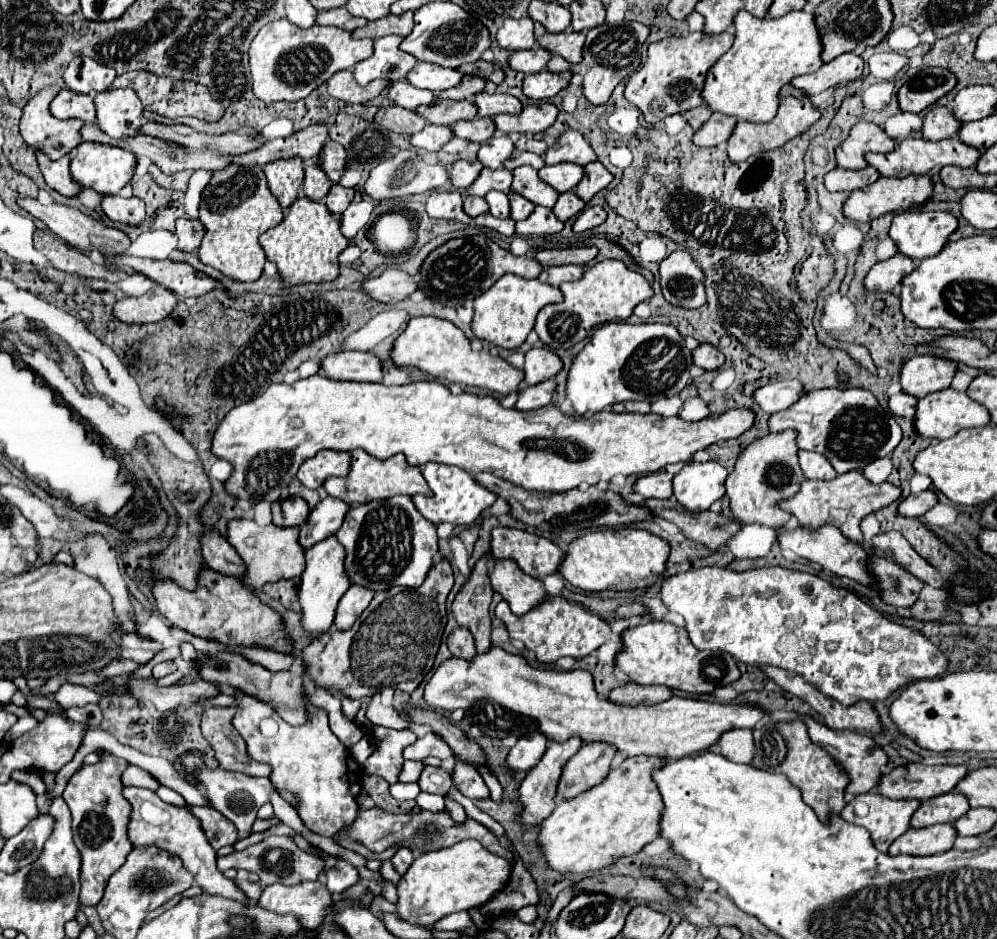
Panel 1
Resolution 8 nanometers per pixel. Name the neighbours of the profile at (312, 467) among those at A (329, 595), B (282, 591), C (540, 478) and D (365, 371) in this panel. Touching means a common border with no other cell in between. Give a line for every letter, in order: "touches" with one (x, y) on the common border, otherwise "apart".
A: apart
B: apart
C: touches (316, 453)
D: apart

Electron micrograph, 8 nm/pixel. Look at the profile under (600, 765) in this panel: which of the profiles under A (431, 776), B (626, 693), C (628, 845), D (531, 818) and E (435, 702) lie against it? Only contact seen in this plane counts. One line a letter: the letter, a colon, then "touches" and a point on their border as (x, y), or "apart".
A: apart
B: apart
C: touches (590, 788)
D: touches (564, 767)
E: touches (603, 742)

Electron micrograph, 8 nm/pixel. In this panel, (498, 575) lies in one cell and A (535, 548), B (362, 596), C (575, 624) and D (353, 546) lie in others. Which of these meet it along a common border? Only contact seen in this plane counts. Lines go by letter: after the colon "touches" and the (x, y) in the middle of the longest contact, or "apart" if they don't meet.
A: touches (519, 567)
B: apart
C: touches (525, 612)
D: apart

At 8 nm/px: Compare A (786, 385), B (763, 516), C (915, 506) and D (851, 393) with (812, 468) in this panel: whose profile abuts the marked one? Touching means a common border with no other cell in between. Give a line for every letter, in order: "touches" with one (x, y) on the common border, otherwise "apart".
A: apart
B: touches (800, 465)
C: apart
D: touches (824, 456)

